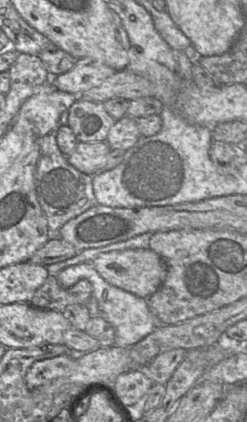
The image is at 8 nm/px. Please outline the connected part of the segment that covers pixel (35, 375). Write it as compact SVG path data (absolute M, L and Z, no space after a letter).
M68 355L34 362L26 375L29 392L63 376L73 367L74 362L75 359Z

